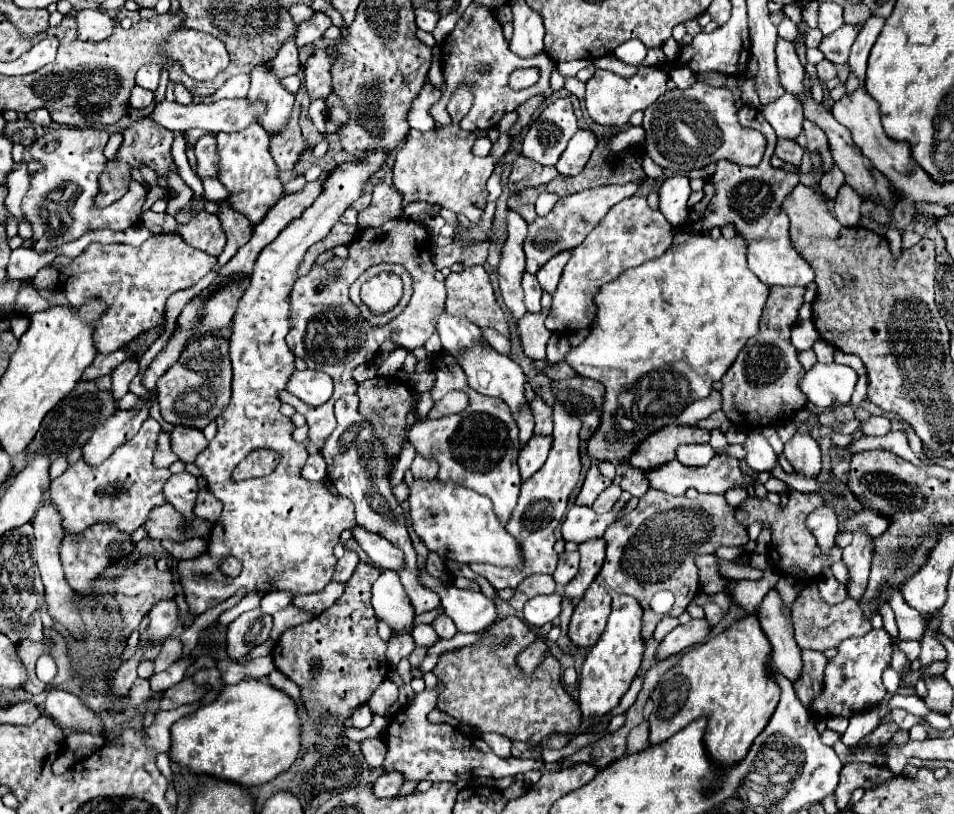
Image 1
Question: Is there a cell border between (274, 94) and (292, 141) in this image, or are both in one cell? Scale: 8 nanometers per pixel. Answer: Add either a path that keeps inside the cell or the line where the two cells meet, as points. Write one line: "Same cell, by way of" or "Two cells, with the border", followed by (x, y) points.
Two cells, with the border (270, 136), (277, 136), (280, 133), (283, 133), (287, 130), (287, 124), (289, 123), (293, 108), (296, 104)

